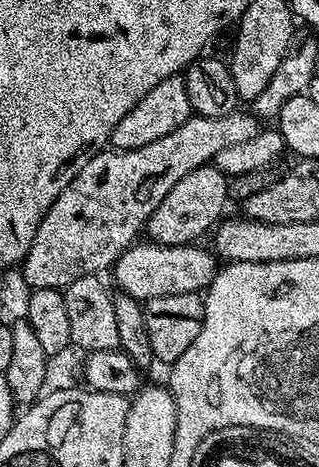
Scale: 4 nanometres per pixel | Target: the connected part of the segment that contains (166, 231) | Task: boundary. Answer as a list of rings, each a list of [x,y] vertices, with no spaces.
[[[216,164],[201,165],[195,171],[183,175],[171,191],[155,207],[147,226],[147,237],[150,242],[158,245],[187,245],[196,242],[205,232],[208,234],[222,220],[225,205],[229,200],[230,178],[217,169]]]

